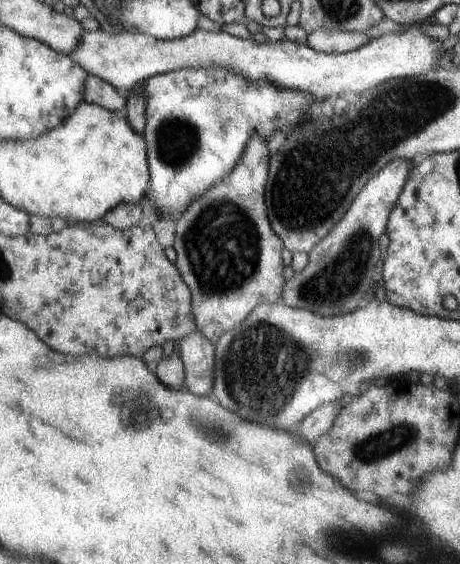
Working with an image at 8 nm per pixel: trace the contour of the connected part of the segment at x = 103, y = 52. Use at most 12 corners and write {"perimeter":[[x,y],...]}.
{"perimeter":[[419,27],[325,54],[202,29],[84,30],[68,56],[125,97],[149,77],[227,69],[324,100],[427,72]]}

